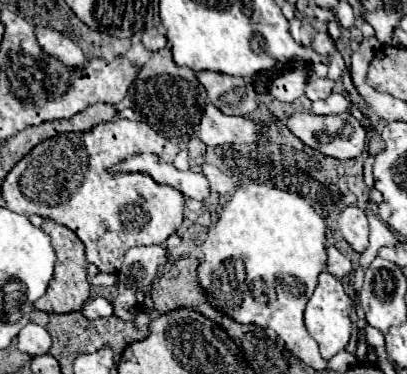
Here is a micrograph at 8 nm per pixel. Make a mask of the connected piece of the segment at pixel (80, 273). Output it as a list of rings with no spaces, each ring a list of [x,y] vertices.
[[[43,219],[41,229],[51,237],[53,249],[57,253],[57,261],[55,261],[53,281],[51,281],[47,293],[39,301],[35,301],[35,307],[39,311],[45,311],[45,313],[71,313],[71,311],[79,311],[83,307],[83,303],[89,299],[89,295],[91,295],[91,285],[87,283],[87,261],[85,261],[83,243],[71,229],[55,223],[53,219]]]

